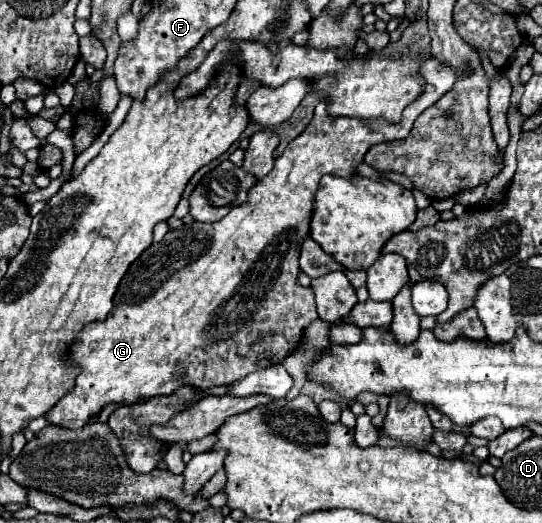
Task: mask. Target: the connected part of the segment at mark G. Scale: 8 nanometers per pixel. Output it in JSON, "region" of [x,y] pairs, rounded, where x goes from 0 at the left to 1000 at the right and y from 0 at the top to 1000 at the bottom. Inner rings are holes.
{"region":[[[793,107],[790,115],[782,115],[782,122],[775,122],[775,145],[782,145],[782,157],[786,157],[786,168],[782,176],[745,207],[742,214],[742,229],[734,237],[723,237],[716,229],[668,229],[668,226],[613,226],[613,237],[609,237],[609,226],[598,218],[590,222],[590,199],[583,203],[583,214],[579,214],[579,226],[576,233],[568,237],[568,245],[531,275],[531,283],[524,287],[524,294],[517,302],[509,302],[506,310],[506,321],[483,340],[472,348],[472,356],[461,363],[461,379],[454,390],[424,402],[410,421],[395,424],[395,428],[376,428],[376,424],[354,424],[332,440],[314,440],[299,463],[284,463],[269,482],[262,482],[262,489],[240,509],[240,516],[232,520],[232,528],[225,532],[214,562],[210,562],[210,589],[203,593],[199,608],[192,616],[170,616],[162,620],[148,639],[144,639],[144,650],[129,662],[125,669],[125,692],[129,700],[144,700],[148,704],[148,715],[140,719],[140,738],[133,750],[125,750],[96,784],[89,784],[81,795],[92,811],[100,815],[118,815],[118,818],[151,818],[166,807],[170,795],[185,792],[185,784],[196,776],[196,772],[221,772],[221,769],[232,769],[232,772],[255,772],[255,769],[266,769],[273,765],[273,757],[299,757],[299,753],[317,753],[325,750],[336,734],[351,730],[365,742],[395,742],[395,738],[410,738],[410,734],[424,734],[432,727],[443,727],[446,719],[458,719],[461,711],[472,711],[472,707],[483,707],[487,700],[498,700],[498,692],[506,696],[517,696],[528,681],[535,681],[554,658],[557,650],[557,635],[561,627],[579,616],[587,608],[583,600],[583,577],[579,577],[579,558],[576,551],[557,551],[550,547],[550,524],[554,524],[554,509],[550,509],[550,489],[554,489],[554,470],[557,470],[557,459],[568,451],[572,444],[572,413],[576,413],[576,382],[579,382],[579,371],[590,356],[590,340],[598,333],[620,333],[620,337],[631,337],[631,340],[642,340],[649,333],[657,333],[657,321],[661,314],[672,306],[672,294],[683,287],[683,279],[697,275],[697,272],[727,272],[727,268],[742,268],[756,256],[760,249],[760,237],[764,229],[786,210],[793,207],[797,199],[804,199],[808,187],[815,187],[815,180],[823,180],[838,157],[841,157],[841,134],[827,122],[815,122],[808,119],[801,107]],[[469,665],[480,665],[476,669],[476,688],[446,688],[446,696],[410,696],[410,692],[399,692],[402,685],[417,688],[417,685],[458,685],[458,677],[469,669]]]}

